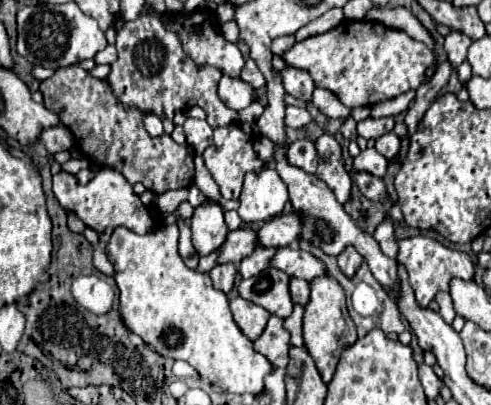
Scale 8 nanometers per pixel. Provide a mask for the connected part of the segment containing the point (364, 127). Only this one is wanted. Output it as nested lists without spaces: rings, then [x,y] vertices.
[[[368,117],[358,123],[358,135],[364,139],[378,139],[384,133],[390,133],[394,129],[394,119],[392,117]]]

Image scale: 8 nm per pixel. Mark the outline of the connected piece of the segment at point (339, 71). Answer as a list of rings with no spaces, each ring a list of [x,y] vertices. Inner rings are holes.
[[[348,21],[338,27],[294,43],[282,59],[312,75],[314,85],[332,91],[346,107],[372,107],[410,89],[418,89],[434,53],[400,29],[380,27],[372,21]]]

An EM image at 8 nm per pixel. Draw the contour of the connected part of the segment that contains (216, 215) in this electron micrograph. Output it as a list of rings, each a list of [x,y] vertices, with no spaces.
[[[202,203],[192,215],[192,245],[200,255],[208,255],[218,249],[228,235],[224,213],[216,203]]]

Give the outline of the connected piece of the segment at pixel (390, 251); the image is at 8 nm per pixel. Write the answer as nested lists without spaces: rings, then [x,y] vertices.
[[[386,215],[386,219],[376,227],[376,233],[374,233],[374,239],[378,241],[382,253],[386,253],[388,257],[396,257],[398,253],[398,245],[396,245],[396,237],[394,237],[394,227]]]

